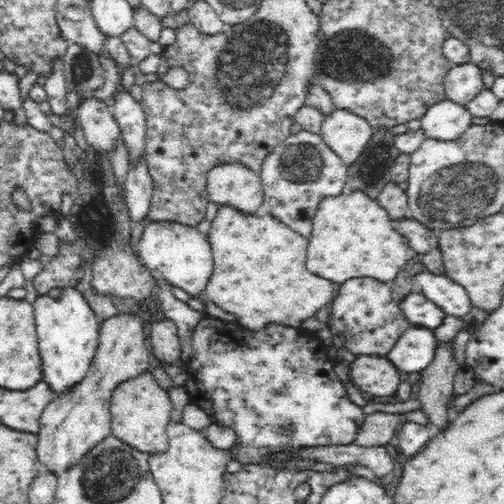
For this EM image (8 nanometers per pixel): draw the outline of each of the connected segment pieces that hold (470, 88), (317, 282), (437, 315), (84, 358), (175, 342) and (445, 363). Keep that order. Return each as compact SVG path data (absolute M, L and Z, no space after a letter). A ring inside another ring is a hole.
M471 61L453 65L444 80L446 98L460 105L467 105L485 89L483 72L483 68Z
M221 204L206 236L214 256L206 296L222 310L233 314L236 322L248 330L256 331L274 323L300 327L301 322L335 299L336 286L330 280L306 270L308 238L291 230L271 213L260 211L250 214L240 211L235 205Z
M410 293L405 296L399 301L399 307L410 325L428 328L432 331L438 328L446 317L445 312L436 304L430 303L422 293Z
M71 286L62 288L60 298L50 296L39 296L33 302L35 314L35 329L38 330L38 344L42 366L44 366L44 382L50 384L50 388L56 395L67 391L73 385L77 385L88 372L96 354L96 347L99 343L99 330L103 320L90 308L88 301L78 290Z
M169 318L149 324L149 343L156 363L164 366L178 364L181 358L181 342L177 326Z
M446 342L436 347L433 362L418 379L420 410L437 428L437 432L446 428L452 420L453 382L460 370L452 354L452 342Z

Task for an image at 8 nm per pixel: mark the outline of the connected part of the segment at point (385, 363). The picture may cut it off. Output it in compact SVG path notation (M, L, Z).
M360 355L347 365L351 382L372 396L396 394L400 382L400 371L386 357Z

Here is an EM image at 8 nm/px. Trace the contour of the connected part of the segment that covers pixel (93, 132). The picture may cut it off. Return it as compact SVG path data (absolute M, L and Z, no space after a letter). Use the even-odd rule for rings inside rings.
M92 96L83 98L76 112L88 146L111 154L121 136L112 107Z

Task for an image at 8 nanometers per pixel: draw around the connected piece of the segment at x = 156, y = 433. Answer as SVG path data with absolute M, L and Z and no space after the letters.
M152 372L121 382L113 391L110 403L111 434L132 448L145 453L163 453L169 447L167 426L171 421L169 391L160 387Z

